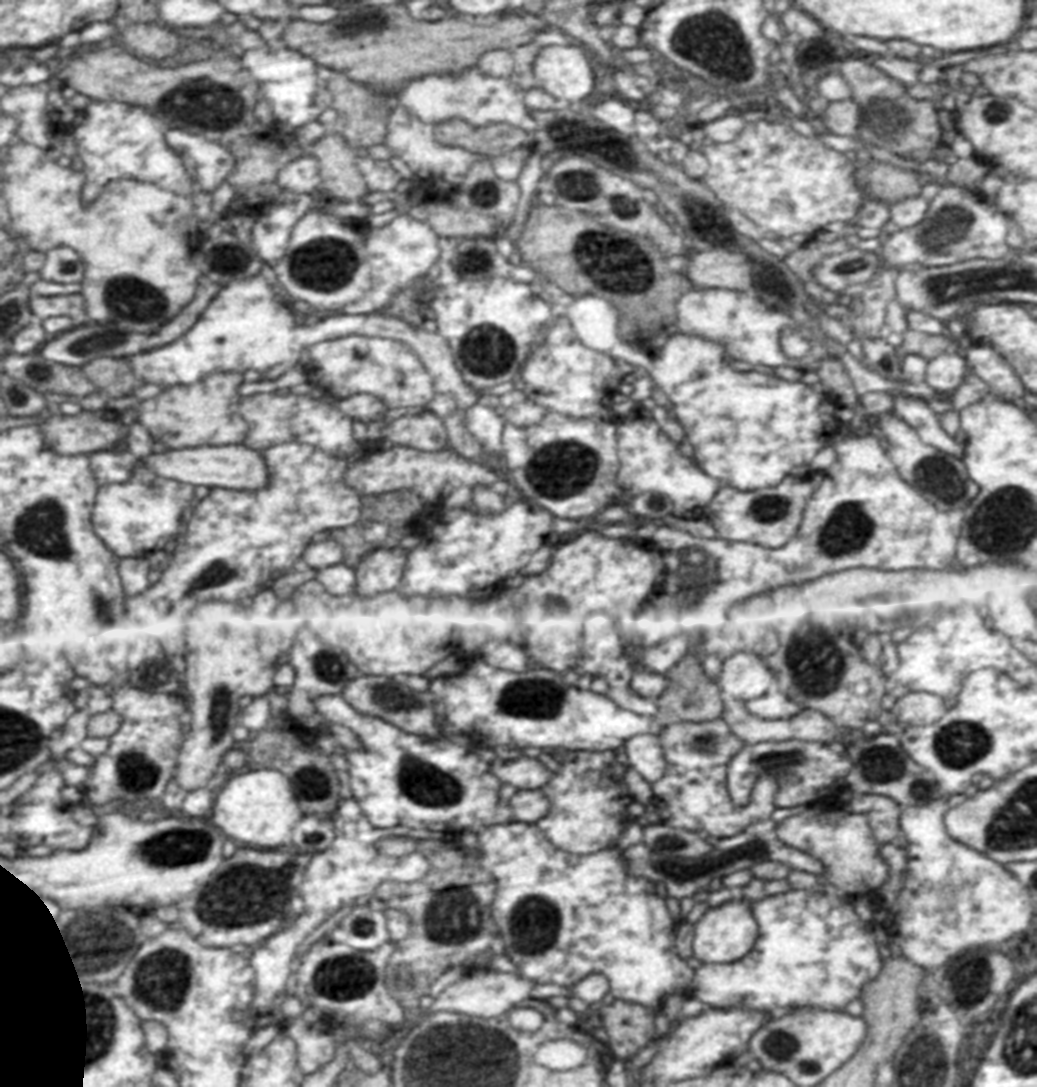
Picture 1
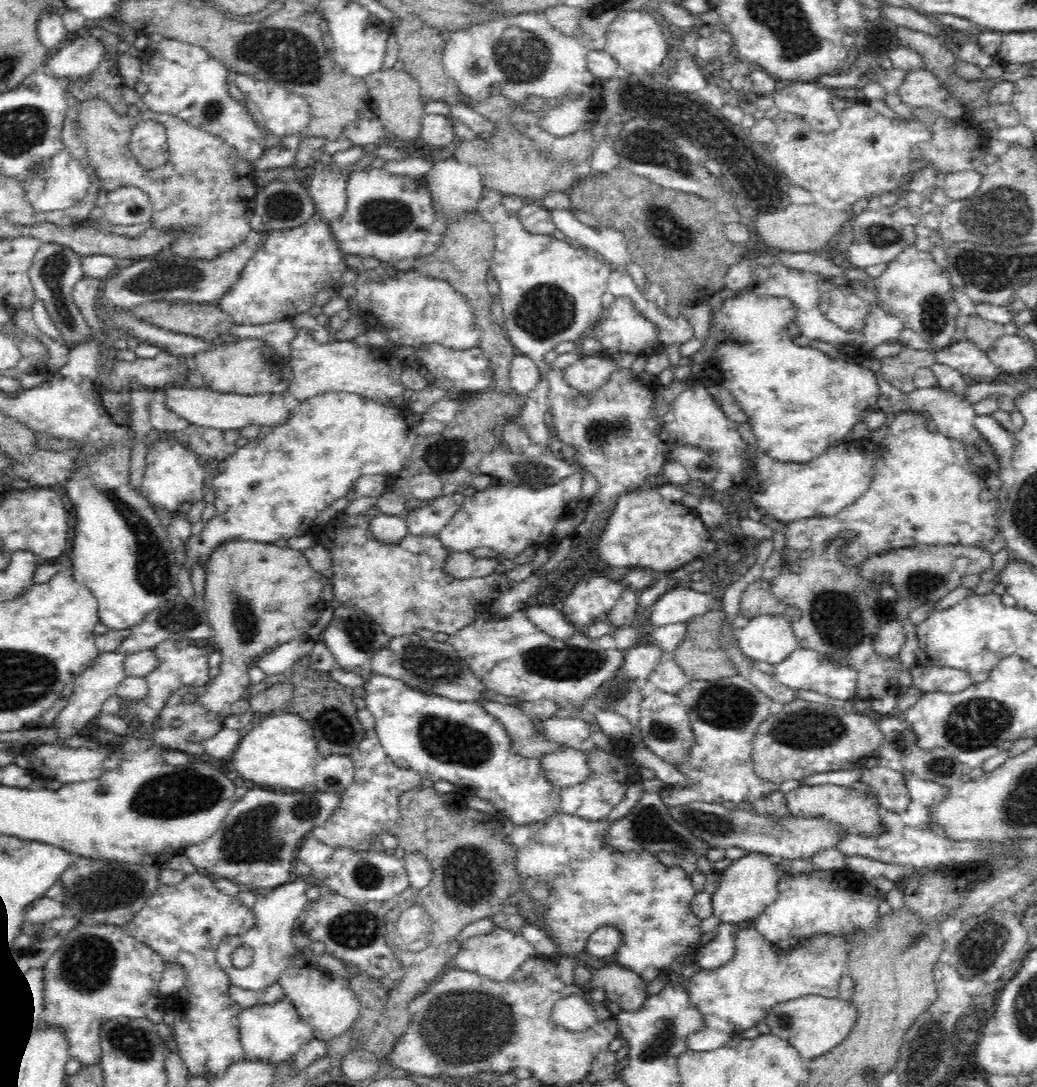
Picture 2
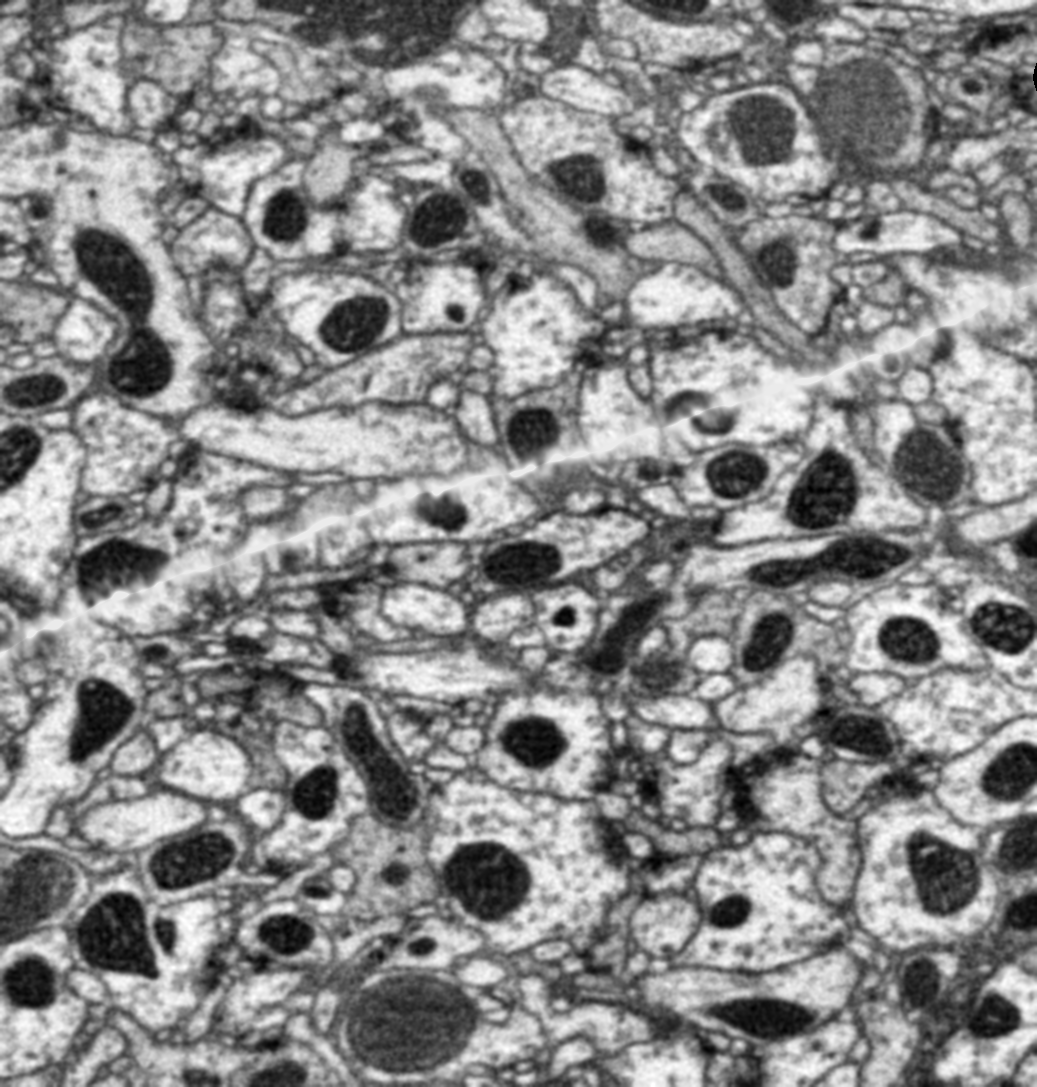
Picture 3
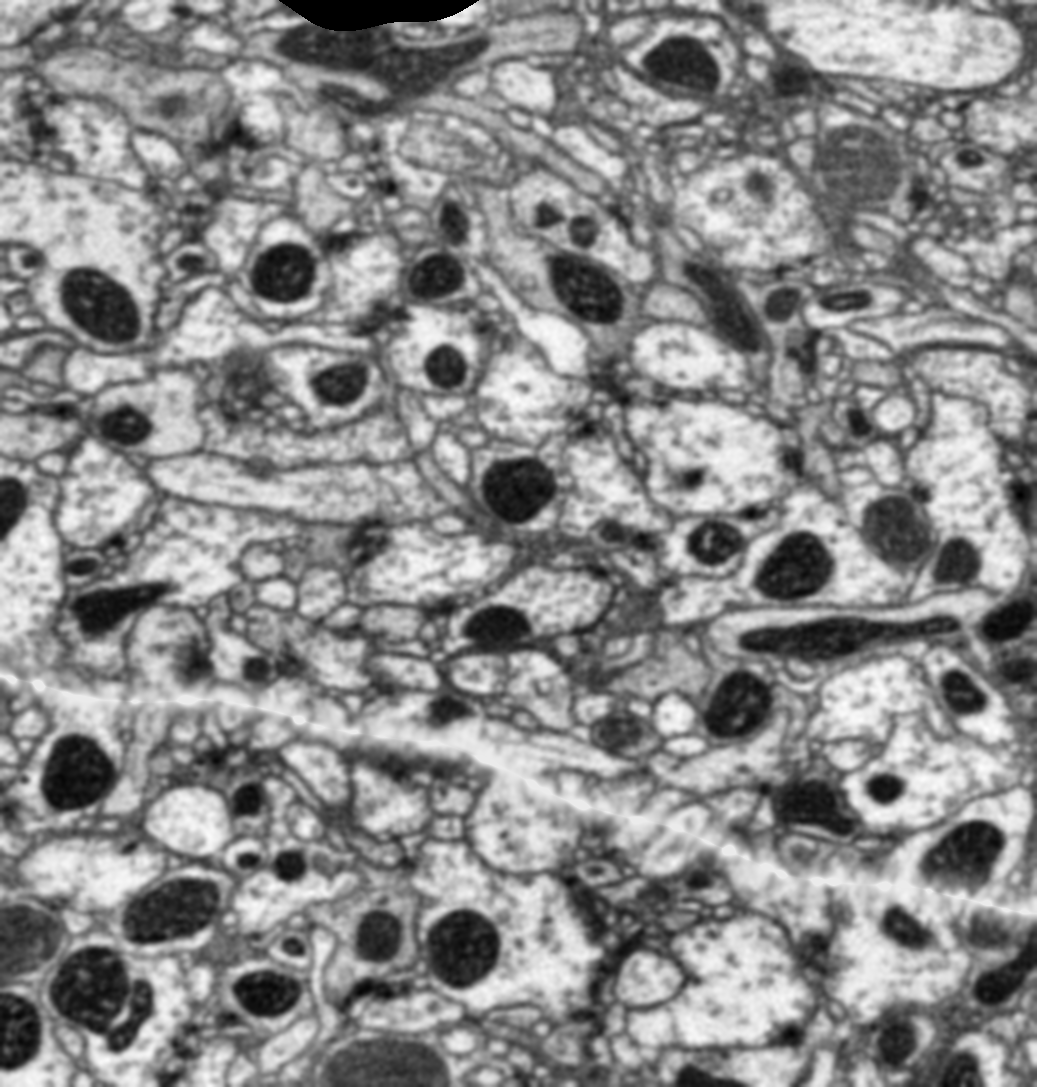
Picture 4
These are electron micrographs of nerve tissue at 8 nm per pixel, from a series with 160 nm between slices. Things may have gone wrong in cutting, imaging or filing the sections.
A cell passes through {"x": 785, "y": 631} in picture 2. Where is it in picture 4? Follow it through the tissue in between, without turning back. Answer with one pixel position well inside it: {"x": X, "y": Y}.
{"x": 674, "y": 716}

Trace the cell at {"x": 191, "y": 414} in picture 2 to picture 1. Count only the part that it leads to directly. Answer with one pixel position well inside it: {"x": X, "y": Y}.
{"x": 234, "y": 467}

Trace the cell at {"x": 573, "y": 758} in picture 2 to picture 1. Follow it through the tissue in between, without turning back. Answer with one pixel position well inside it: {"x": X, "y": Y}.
{"x": 527, "y": 806}

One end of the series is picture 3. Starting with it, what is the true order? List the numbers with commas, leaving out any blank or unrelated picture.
3, 4, 1, 2

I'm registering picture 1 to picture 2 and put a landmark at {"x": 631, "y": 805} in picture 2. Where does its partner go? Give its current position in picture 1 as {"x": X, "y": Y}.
{"x": 616, "y": 841}

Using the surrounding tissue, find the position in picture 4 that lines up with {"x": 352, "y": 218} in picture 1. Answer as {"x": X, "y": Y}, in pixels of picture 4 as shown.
{"x": 318, "y": 229}

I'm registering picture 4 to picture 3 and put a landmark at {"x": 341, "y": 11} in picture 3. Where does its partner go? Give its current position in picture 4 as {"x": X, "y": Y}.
{"x": 340, "y": 65}

